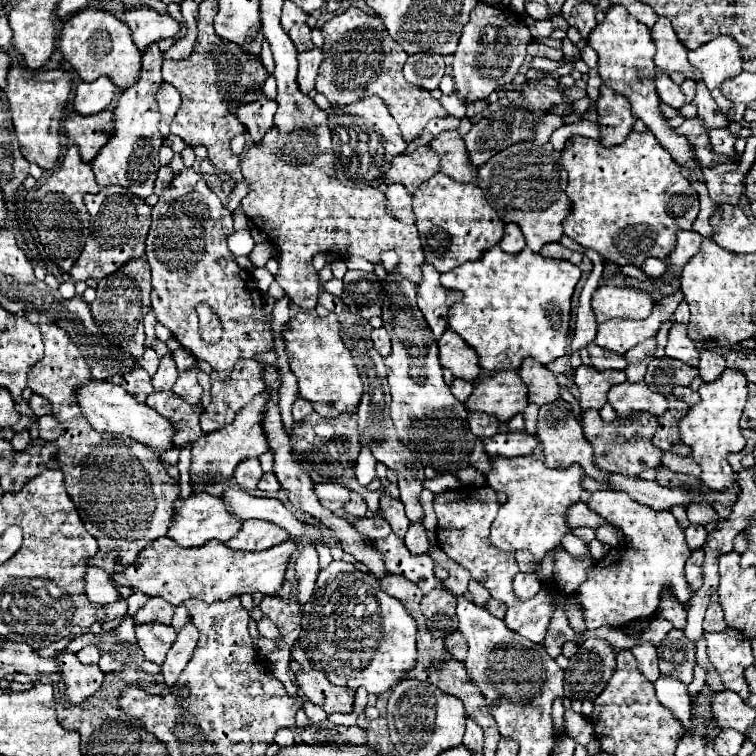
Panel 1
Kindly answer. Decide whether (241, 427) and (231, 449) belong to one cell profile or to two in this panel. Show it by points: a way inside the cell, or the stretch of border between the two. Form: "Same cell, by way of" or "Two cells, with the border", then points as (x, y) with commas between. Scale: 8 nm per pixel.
Same cell, by way of (237, 438)

